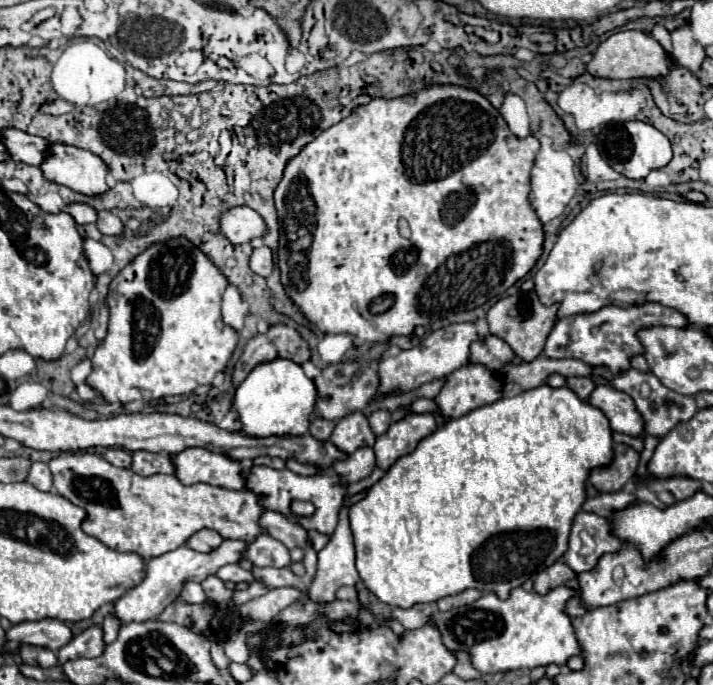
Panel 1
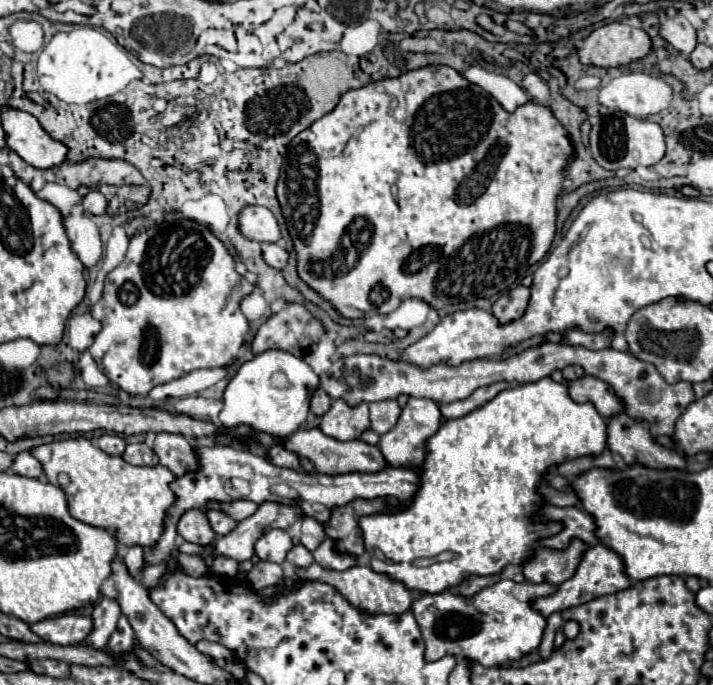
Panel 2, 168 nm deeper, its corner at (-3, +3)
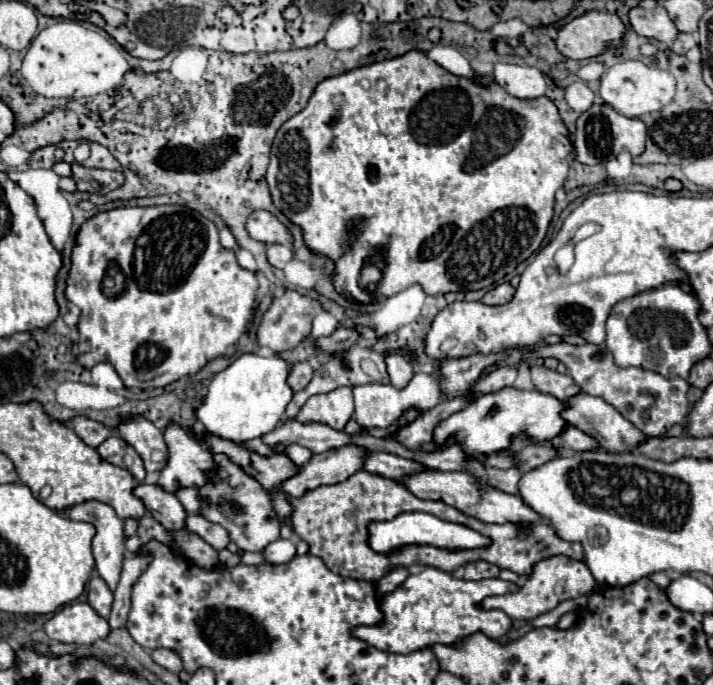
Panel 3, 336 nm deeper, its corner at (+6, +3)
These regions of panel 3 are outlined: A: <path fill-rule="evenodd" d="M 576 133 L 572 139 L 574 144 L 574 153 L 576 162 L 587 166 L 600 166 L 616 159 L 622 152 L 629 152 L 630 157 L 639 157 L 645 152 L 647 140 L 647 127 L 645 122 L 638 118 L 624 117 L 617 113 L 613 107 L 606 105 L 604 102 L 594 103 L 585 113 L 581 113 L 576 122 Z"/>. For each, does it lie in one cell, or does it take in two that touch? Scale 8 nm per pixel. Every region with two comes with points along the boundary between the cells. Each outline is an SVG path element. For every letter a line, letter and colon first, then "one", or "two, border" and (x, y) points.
A: one

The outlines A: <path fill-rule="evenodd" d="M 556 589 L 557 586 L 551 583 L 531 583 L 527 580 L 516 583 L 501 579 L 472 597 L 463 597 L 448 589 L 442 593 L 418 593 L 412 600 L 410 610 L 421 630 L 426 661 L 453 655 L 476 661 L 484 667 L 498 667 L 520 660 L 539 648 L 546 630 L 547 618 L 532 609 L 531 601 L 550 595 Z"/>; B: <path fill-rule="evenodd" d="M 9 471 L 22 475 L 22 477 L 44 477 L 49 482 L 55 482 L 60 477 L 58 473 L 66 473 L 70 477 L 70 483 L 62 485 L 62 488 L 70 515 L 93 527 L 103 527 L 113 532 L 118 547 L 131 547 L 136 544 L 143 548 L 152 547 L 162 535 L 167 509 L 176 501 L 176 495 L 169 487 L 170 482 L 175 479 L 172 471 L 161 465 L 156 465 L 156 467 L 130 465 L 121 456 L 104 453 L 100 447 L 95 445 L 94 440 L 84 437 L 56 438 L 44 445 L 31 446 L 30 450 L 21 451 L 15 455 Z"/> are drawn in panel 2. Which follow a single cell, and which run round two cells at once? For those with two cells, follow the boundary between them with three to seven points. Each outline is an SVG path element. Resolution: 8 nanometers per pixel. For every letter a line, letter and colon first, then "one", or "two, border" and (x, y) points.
A: one
B: two, border (29, 450), (40, 463), (44, 476)

